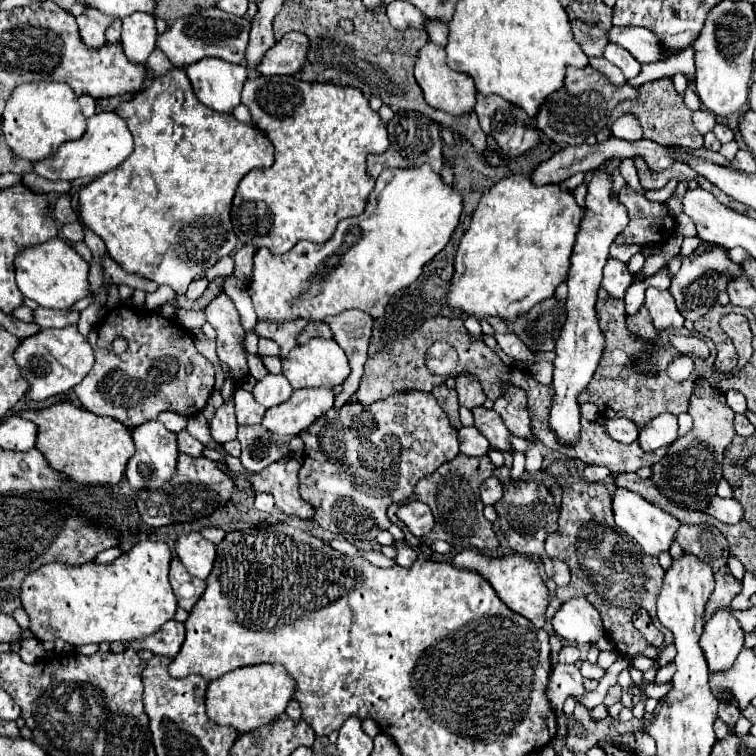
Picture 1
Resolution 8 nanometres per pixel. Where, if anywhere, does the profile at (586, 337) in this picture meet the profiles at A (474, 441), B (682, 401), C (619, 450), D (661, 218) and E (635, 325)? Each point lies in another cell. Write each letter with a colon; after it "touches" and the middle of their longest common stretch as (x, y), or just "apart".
A: apart
B: touches (603, 348)
C: touches (579, 434)
D: touches (627, 217)
E: apart

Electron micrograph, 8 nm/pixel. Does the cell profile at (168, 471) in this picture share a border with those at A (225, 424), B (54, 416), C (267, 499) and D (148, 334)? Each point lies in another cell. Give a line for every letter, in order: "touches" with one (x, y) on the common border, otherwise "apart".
A: apart
B: touches (133, 454)
C: apart
D: touches (143, 422)

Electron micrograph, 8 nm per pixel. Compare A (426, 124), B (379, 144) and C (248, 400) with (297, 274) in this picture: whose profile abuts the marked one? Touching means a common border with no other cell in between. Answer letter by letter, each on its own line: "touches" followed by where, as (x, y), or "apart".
A: touches (411, 168)
B: touches (329, 238)
C: apart

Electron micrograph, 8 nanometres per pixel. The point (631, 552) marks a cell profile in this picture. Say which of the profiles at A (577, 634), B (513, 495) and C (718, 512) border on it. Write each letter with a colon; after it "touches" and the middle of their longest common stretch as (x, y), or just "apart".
A: touches (593, 607)
B: touches (552, 533)
C: apart

